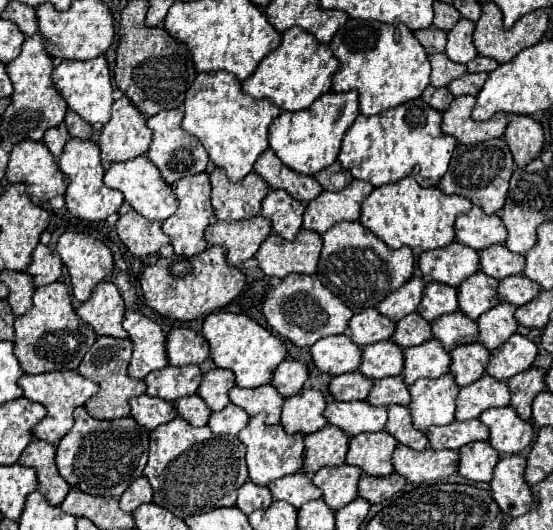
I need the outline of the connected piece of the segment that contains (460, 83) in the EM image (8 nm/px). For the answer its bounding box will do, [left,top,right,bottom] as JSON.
[448,72,488,96]

